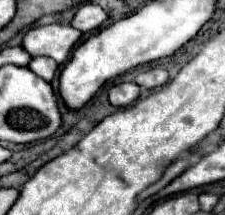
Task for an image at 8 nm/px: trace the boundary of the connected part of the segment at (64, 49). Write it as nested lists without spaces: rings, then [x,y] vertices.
[[[51,23],[51,25],[41,25],[33,27],[23,35],[21,47],[31,55],[31,57],[51,57],[59,65],[63,65],[69,59],[69,53],[77,39],[81,37],[81,31],[73,29],[71,25],[63,23]]]

